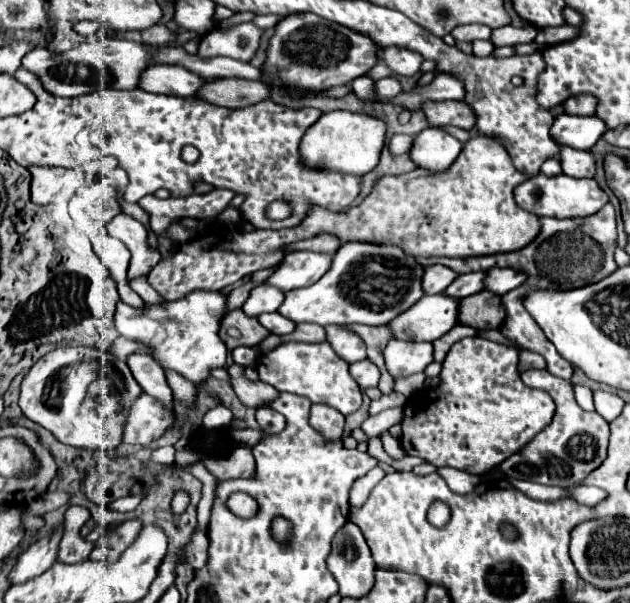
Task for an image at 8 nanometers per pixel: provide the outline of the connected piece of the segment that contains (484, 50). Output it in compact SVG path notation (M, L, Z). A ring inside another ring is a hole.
M474 40L472 42L473 54L478 57L486 57L492 54L494 46L487 40Z

